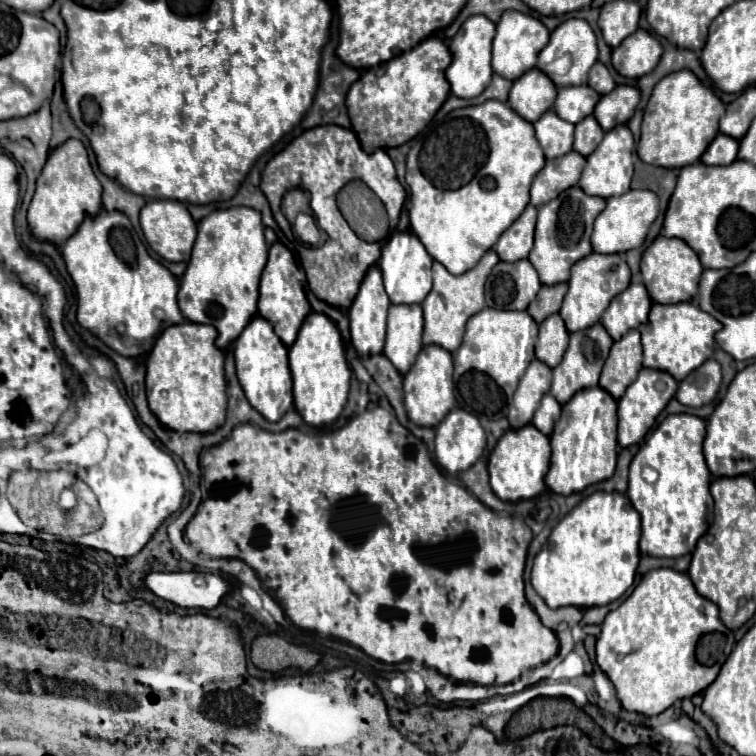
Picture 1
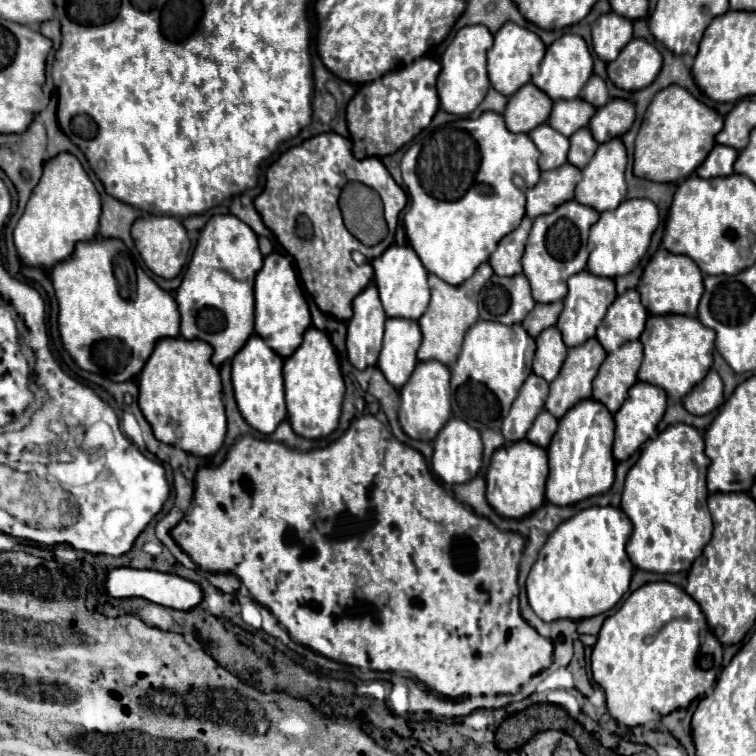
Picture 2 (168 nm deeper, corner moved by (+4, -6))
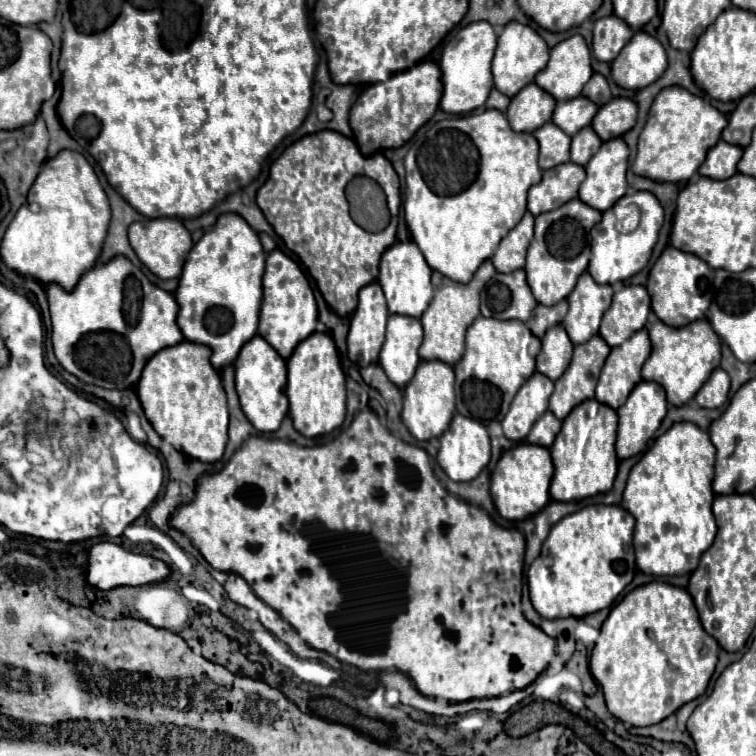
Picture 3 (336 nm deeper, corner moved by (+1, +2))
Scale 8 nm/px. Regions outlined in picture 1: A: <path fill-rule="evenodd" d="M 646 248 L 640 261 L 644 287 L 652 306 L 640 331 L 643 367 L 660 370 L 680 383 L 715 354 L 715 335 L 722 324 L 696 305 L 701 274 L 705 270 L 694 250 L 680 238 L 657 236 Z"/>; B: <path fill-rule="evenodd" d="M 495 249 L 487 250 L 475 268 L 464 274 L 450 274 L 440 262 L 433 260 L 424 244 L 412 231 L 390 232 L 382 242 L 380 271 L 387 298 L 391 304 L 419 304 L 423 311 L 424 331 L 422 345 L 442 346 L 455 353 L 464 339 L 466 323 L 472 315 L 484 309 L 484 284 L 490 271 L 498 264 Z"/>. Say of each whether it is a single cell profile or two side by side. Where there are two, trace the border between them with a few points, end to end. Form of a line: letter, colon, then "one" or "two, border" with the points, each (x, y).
A: two, border (695, 302), (691, 300), (679, 301), (677, 303), (653, 303)
B: two, border (435, 261), (431, 266), (432, 285), (421, 304)

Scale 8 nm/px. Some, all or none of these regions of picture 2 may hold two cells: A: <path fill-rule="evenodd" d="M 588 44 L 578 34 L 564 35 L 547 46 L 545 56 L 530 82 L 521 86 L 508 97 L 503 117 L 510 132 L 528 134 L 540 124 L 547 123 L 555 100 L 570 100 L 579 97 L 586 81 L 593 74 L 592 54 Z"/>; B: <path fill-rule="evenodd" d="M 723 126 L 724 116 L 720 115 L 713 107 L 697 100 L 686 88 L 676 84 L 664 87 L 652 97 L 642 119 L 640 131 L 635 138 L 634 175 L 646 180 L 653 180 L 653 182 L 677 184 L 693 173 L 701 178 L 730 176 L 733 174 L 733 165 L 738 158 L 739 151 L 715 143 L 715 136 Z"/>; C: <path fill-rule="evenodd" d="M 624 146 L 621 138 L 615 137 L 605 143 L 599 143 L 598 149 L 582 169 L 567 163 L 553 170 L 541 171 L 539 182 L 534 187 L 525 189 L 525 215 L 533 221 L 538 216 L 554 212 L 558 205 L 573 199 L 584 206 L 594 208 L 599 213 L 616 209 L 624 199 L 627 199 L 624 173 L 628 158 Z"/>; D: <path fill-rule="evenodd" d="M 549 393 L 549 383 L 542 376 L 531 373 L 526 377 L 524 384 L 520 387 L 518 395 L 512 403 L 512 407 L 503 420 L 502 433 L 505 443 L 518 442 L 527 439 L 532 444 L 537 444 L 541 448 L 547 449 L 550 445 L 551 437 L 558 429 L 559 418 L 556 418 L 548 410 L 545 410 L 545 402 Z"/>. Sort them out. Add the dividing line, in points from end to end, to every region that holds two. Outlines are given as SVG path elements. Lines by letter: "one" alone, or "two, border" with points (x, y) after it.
A: two, border (530, 81), (536, 84), (552, 101)
B: two, border (715, 143), (695, 168), (695, 172)
C: two, border (581, 169), (581, 177), (574, 188), (575, 198)
D: two, border (544, 409), (534, 418), (524, 436), (525, 438)

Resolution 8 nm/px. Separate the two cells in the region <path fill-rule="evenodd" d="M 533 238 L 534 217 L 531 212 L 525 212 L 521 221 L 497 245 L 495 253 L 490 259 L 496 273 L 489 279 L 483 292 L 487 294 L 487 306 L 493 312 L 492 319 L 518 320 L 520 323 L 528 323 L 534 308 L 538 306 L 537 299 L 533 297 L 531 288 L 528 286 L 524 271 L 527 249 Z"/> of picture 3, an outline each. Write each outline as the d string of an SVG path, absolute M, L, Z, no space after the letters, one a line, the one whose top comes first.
M525 212L521 221L504 236L493 253L492 262L496 273L508 273L524 269L527 249L534 238L534 217Z
M524 269L495 273L483 293L487 294L487 306L493 312L492 319L528 323L534 308L538 306L528 286Z

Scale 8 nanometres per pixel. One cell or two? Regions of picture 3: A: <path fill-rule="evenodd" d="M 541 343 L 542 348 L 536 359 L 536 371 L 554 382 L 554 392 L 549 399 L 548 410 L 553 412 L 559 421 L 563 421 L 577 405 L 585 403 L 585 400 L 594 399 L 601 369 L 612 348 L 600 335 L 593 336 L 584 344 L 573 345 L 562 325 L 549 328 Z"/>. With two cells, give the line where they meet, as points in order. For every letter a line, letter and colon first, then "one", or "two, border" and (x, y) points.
A: two, border (574, 345), (568, 366), (555, 382)

